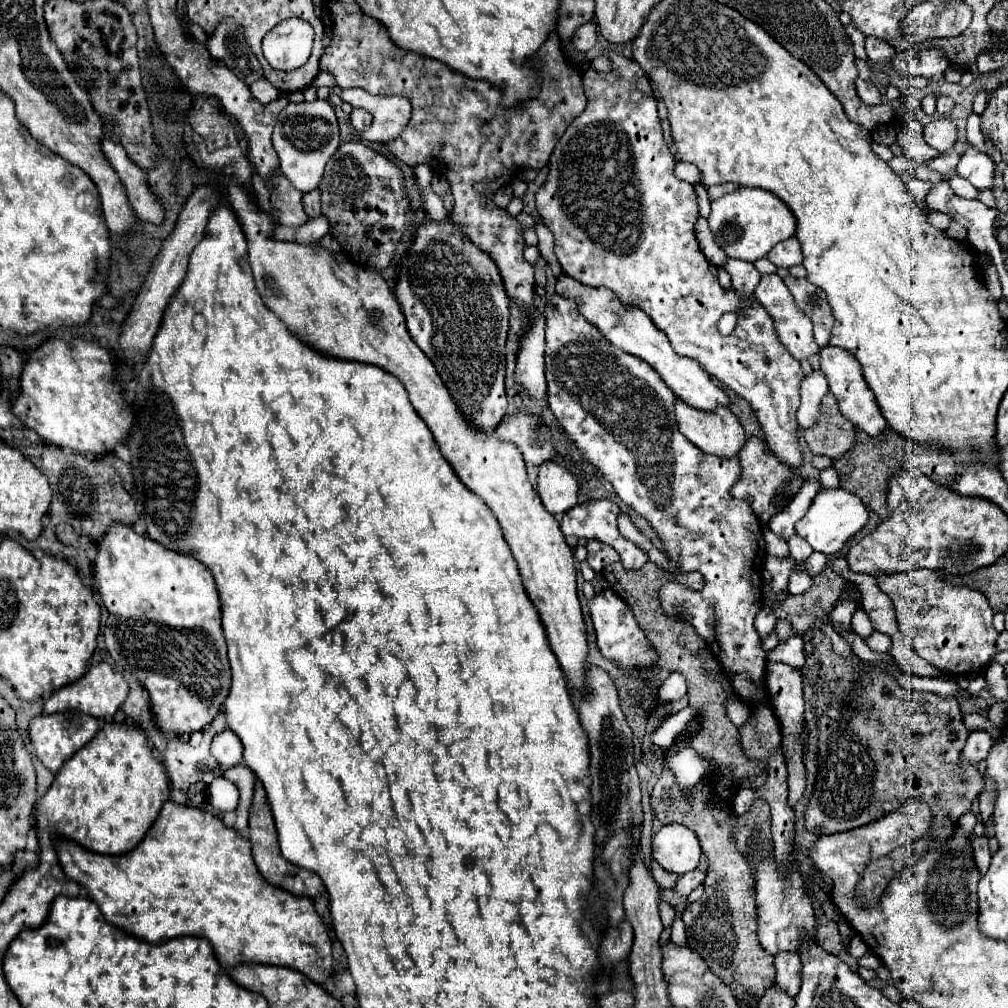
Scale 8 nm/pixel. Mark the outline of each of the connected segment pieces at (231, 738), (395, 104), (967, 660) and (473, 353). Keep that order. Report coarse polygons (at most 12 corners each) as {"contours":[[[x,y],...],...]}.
{"contours":[[[225,729],[211,741],[211,755],[227,769],[241,763],[243,745]],[[343,89],[341,99],[367,109],[373,125],[365,141],[391,143],[405,131],[411,103],[405,97]],[[937,571],[879,575],[899,629],[949,675],[987,669],[999,633],[981,591]],[[461,229],[399,267],[407,329],[465,421],[507,413],[509,297]]]}

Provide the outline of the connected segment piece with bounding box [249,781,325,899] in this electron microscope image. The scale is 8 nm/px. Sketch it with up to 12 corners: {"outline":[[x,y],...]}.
{"outline":[[255,783],[249,839],[267,883],[325,895],[319,875],[283,859],[265,789]]}

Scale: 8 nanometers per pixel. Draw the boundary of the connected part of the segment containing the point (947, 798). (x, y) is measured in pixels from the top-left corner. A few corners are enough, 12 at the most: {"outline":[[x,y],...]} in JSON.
{"outline":[[871,663],[819,719],[815,835],[907,799],[949,839],[985,781],[955,697]]}

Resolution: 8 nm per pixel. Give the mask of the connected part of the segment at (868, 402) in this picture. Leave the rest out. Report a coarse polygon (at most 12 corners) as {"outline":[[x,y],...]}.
{"outline":[[821,349],[821,371],[841,413],[861,431],[887,429],[861,365]]}

